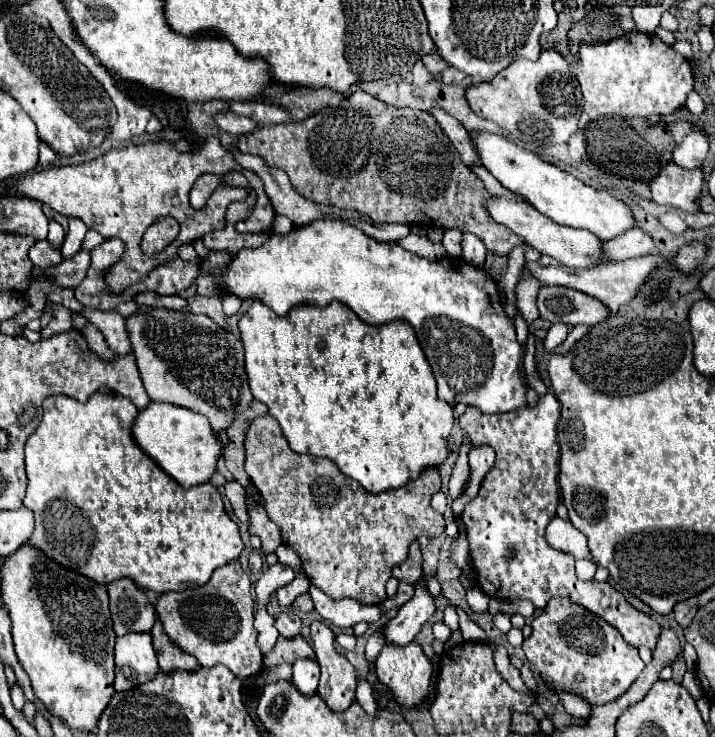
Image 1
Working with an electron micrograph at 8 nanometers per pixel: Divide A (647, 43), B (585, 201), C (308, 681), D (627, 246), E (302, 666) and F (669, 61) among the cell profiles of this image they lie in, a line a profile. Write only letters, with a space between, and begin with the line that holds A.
A F
B
C E
D

